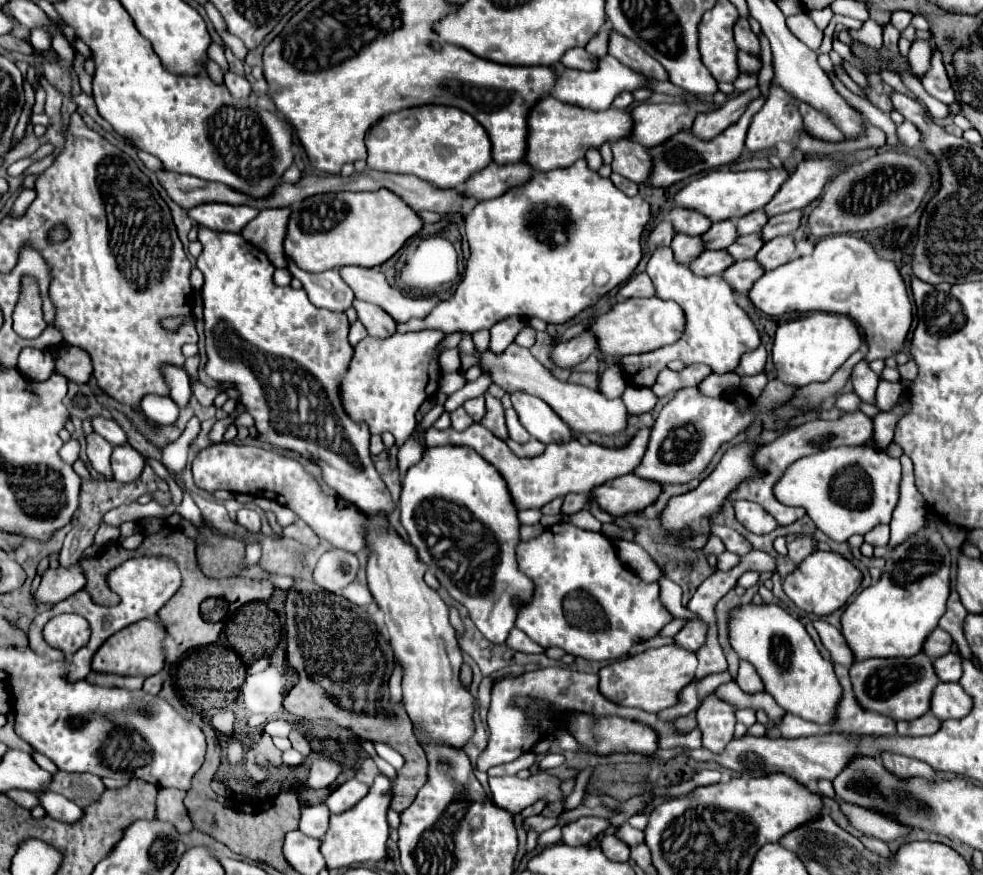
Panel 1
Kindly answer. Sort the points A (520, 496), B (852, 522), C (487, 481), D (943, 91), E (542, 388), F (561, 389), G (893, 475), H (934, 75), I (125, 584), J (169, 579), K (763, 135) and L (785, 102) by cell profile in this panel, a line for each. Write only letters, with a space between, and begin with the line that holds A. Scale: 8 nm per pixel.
A
B G
C
D H
E F
I J
K L

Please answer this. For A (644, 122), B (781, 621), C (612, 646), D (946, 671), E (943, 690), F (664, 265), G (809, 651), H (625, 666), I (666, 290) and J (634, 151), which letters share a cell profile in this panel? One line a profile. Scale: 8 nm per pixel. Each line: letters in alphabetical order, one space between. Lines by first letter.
A
B G
C
D
E
F I
H
J

